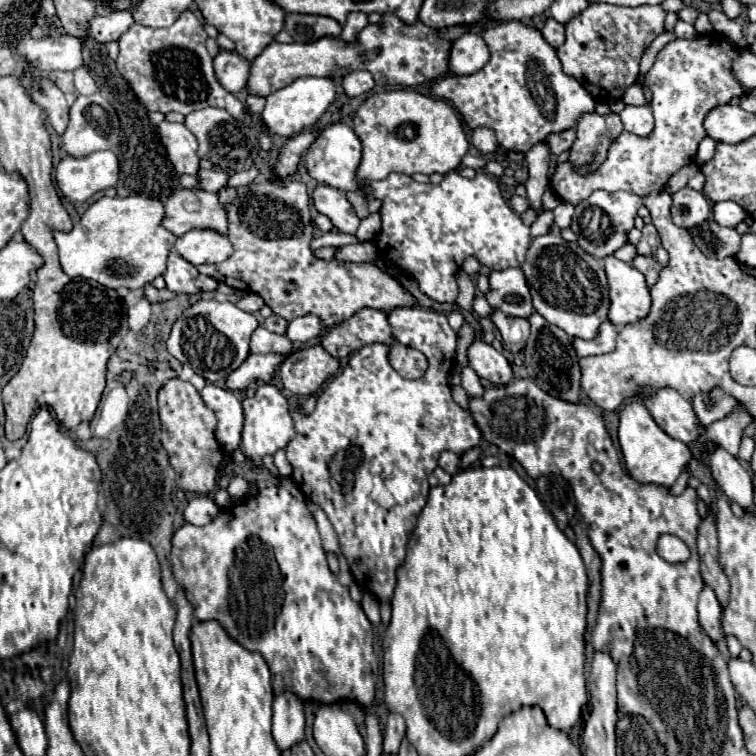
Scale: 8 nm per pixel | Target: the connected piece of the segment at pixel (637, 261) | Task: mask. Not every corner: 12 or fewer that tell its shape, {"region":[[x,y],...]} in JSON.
{"region":[[660,247],[648,257],[634,257],[632,265],[652,287],[668,253]]}

